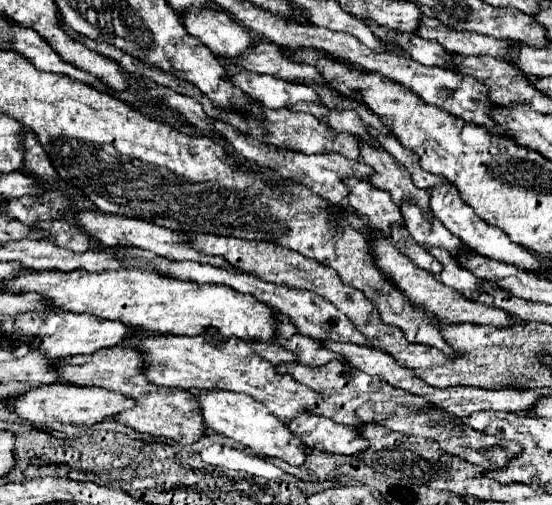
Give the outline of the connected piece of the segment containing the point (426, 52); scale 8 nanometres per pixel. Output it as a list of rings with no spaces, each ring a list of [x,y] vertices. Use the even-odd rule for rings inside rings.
[[[370,24],[370,28],[380,40],[394,40],[396,44],[400,44],[414,60],[418,60],[424,66],[454,66],[454,60],[458,56],[446,52],[440,44],[434,44],[432,40],[422,40],[418,34],[388,30],[378,24]]]

